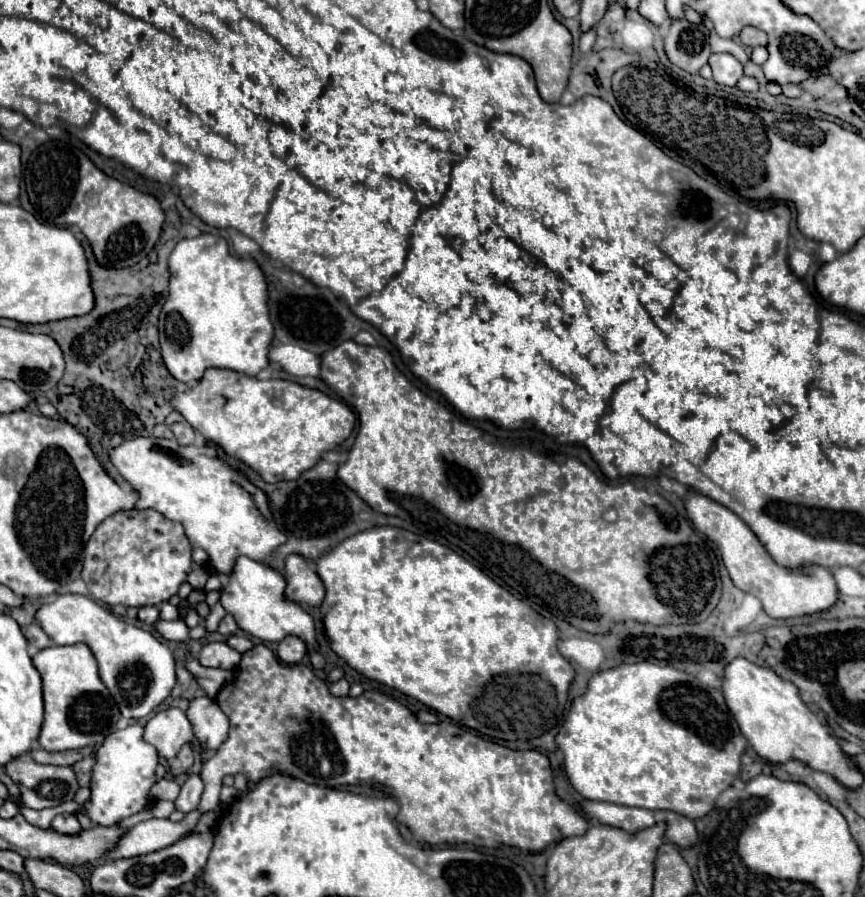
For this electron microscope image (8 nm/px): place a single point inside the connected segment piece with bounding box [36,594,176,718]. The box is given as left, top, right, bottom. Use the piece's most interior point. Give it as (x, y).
(138, 670)

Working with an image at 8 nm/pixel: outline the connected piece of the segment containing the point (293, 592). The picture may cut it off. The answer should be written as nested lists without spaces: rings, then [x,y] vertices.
[[[304,556],[286,558],[286,598],[298,604],[320,606],[324,600],[324,584],[316,570],[304,560]]]

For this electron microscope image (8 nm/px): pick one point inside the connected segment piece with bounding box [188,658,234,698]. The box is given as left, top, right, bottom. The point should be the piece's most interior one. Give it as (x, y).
(211, 679)

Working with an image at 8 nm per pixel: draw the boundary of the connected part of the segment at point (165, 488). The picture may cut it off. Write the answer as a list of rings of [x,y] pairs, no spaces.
[[[134,438],[114,448],[110,452],[110,458],[118,472],[130,482],[130,486],[138,490],[140,498],[136,502],[136,508],[154,508],[160,510],[166,518],[180,522],[192,548],[202,548],[208,552],[208,562],[216,574],[230,576],[240,556],[248,556],[256,562],[268,564],[268,556],[286,540],[286,536],[274,524],[266,494],[240,471],[230,468],[224,460],[220,460],[218,450],[212,444],[182,446],[176,444],[176,440]]]

